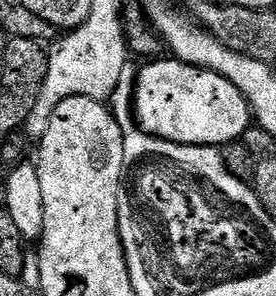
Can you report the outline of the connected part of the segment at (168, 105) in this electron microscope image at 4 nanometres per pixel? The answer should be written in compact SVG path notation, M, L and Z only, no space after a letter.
M173 57L155 58L137 72L133 117L144 134L189 147L221 148L241 140L252 126L248 101L232 81Z

